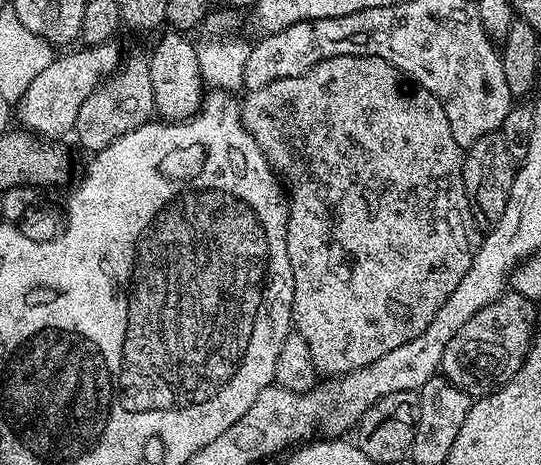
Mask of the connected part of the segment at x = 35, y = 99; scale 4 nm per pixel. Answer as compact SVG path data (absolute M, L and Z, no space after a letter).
M116 41L81 46L81 51L72 51L69 55L57 54L36 78L30 82L26 93L16 103L18 117L25 130L48 141L56 141L75 128L78 121L78 109L82 101L99 83L119 69L122 62L120 47Z

